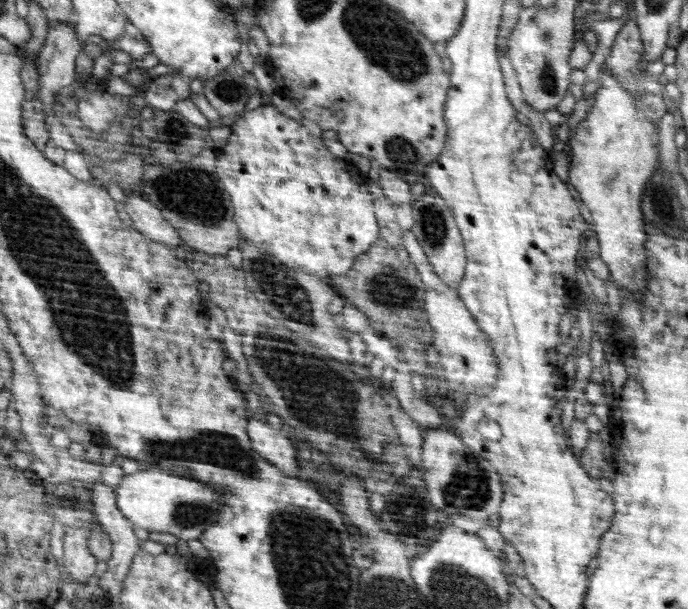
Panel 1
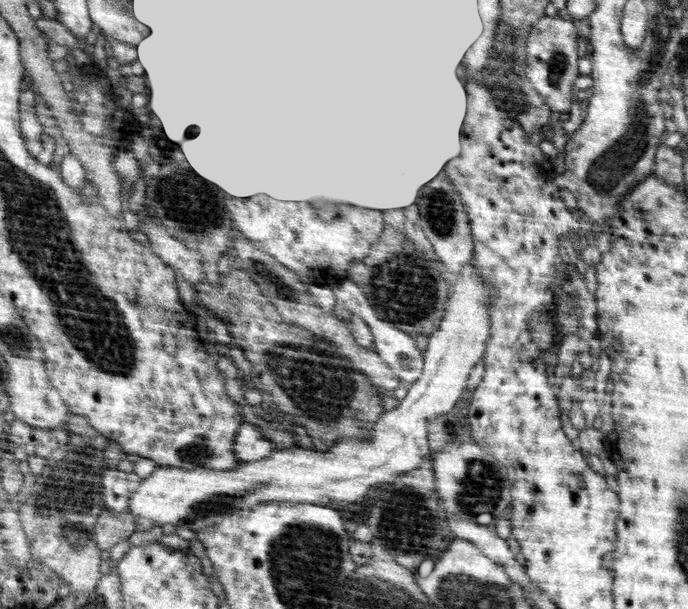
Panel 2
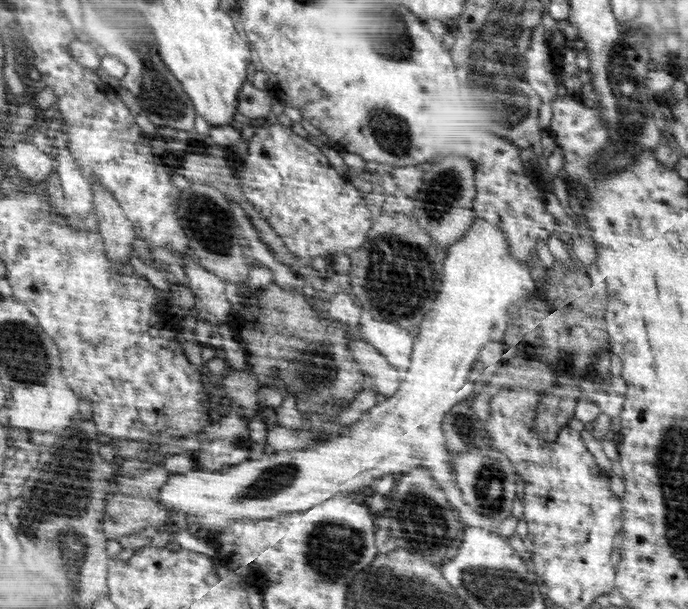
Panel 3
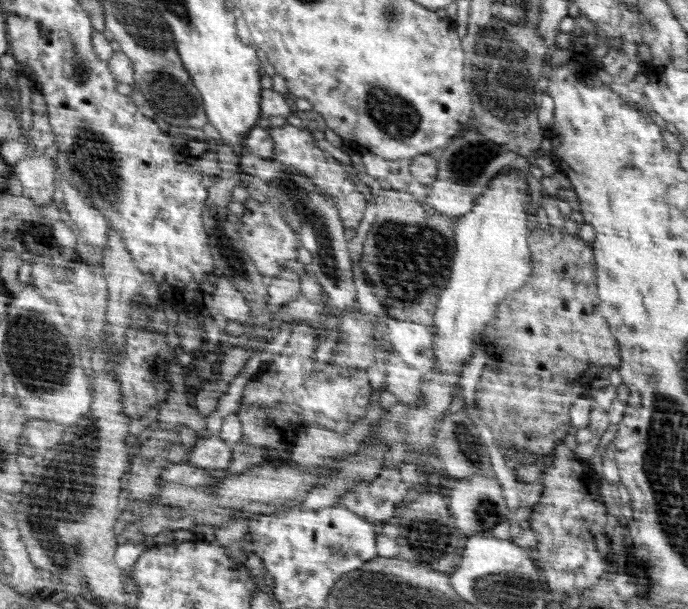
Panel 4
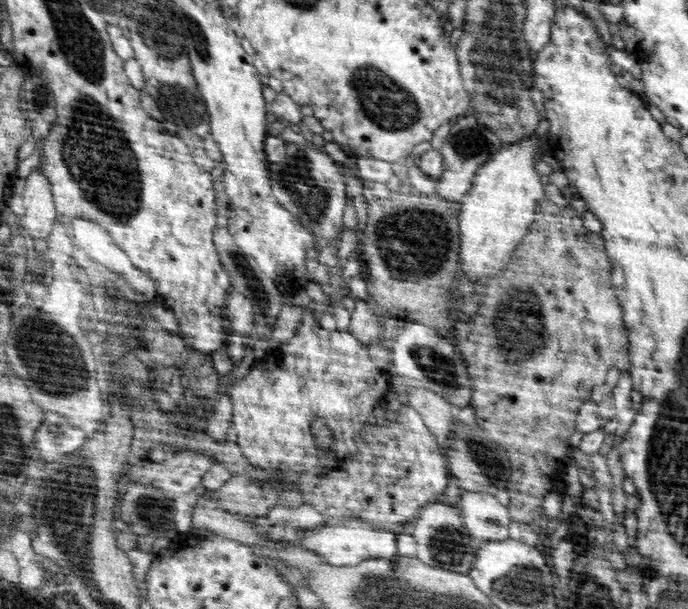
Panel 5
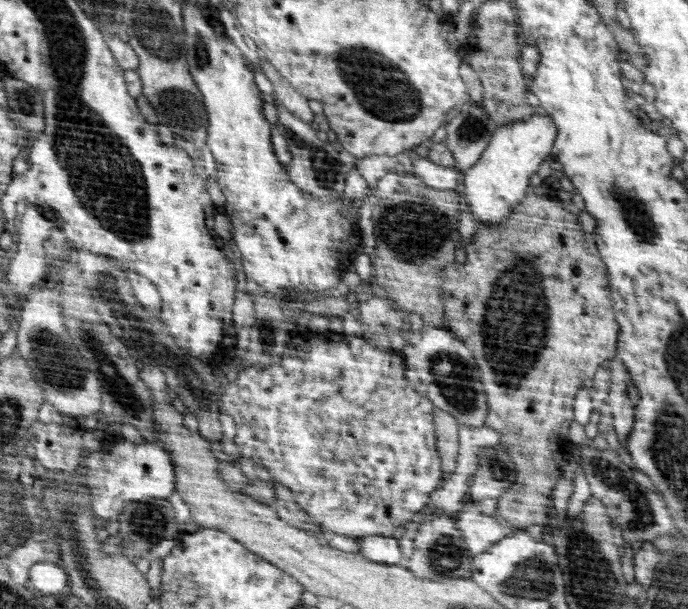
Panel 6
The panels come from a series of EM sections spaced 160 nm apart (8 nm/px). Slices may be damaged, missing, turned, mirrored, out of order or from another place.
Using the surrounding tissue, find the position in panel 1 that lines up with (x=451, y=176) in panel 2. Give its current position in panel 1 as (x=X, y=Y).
(x=447, y=173)

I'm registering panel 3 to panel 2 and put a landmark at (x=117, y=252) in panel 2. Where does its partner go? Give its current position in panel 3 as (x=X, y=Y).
(x=123, y=258)

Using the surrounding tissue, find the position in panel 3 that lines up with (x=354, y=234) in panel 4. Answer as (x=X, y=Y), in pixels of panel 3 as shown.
(x=348, y=239)

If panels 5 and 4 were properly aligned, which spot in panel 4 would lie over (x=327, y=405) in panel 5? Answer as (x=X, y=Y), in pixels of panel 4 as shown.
(x=325, y=406)

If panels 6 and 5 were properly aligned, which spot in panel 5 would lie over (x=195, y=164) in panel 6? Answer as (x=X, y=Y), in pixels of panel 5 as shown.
(x=196, y=162)

